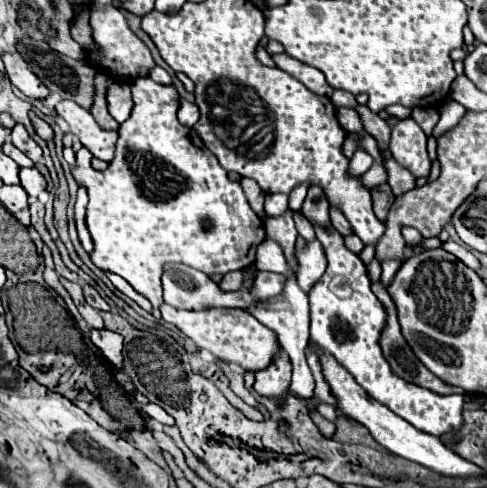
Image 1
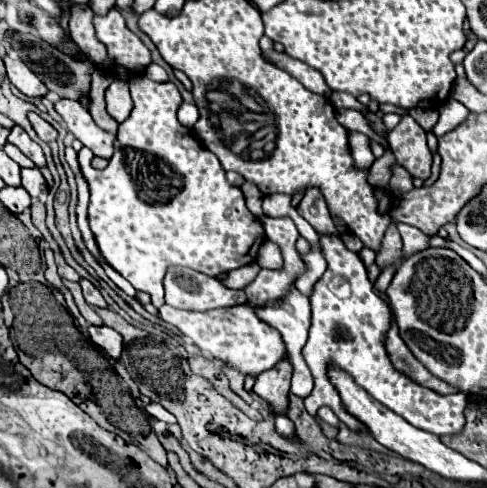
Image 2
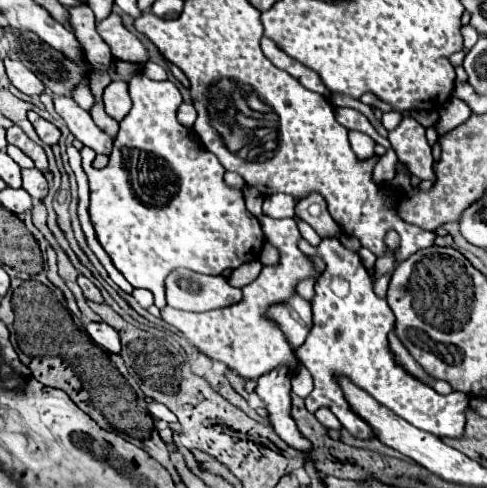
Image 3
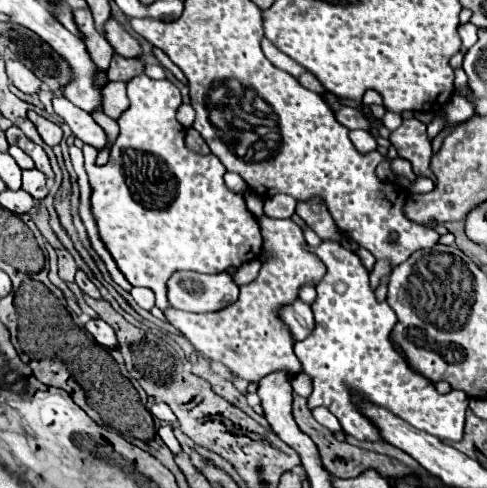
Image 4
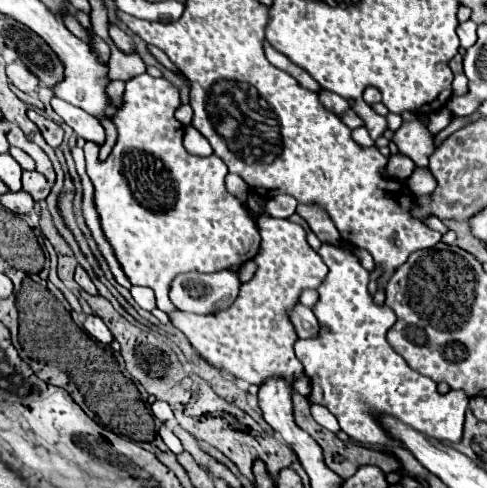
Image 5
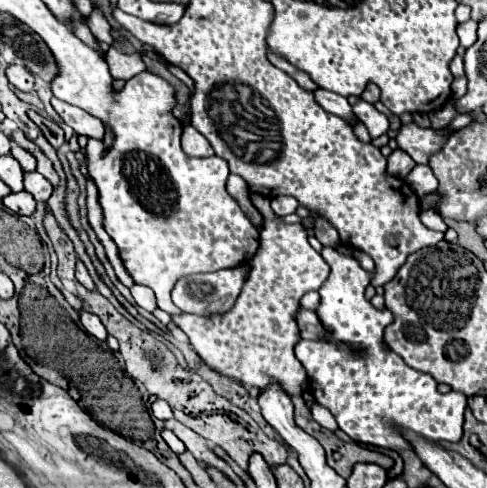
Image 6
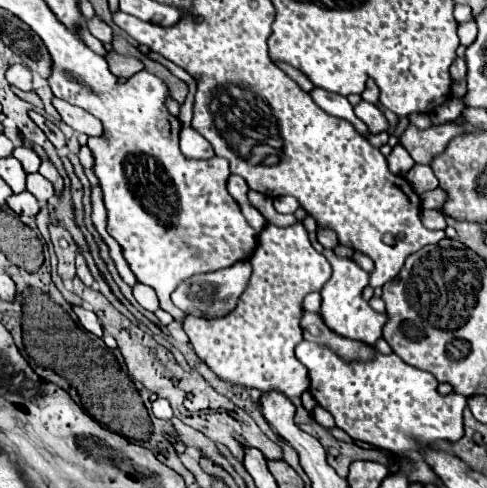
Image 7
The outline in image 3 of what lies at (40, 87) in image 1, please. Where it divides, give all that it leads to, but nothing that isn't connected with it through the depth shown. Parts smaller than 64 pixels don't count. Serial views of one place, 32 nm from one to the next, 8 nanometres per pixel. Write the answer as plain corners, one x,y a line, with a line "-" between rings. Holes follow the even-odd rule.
6,58
6,74
10,82
24,94
28,96
38,96
44,92
44,84
18,60
18,58

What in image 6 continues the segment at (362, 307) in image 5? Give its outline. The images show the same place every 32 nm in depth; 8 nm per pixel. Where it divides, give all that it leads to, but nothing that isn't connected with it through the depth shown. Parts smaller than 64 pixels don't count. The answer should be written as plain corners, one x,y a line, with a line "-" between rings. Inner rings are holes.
324,246
320,254
326,258
326,264
330,266
330,276
320,286
320,304
316,308
316,316
320,318
326,336
322,340
300,340
296,344
296,358
302,362
308,380
310,380
310,394
314,402
328,408
340,430
344,430
352,440
356,442
368,442
378,448
408,448
406,440
396,432
396,426
402,426
406,430
414,430
422,434
428,440
454,440
458,442
462,438
462,424
464,424
464,408
466,408
466,396
462,392
450,390
448,394
440,394
436,390
436,380
432,376
422,374
414,368
408,368
404,360
396,352
392,352
384,344
384,328
394,320
394,316
388,312
388,308
374,308
370,300
366,298
366,286
370,284
370,274
358,264
354,256
340,254
336,248

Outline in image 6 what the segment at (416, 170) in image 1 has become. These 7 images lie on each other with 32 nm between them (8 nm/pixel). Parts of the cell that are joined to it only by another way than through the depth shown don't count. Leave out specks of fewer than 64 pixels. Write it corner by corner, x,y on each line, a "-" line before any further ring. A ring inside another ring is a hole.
416,122
404,124
396,134
396,144
400,150
404,150
416,164
428,164
430,156
442,148
442,144
448,140
448,134
444,130
430,130
420,128

